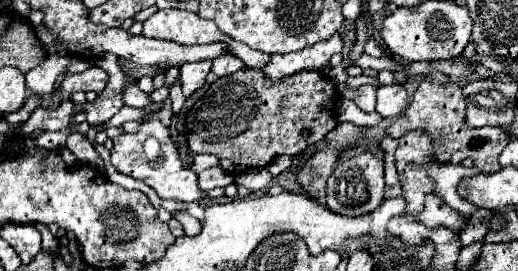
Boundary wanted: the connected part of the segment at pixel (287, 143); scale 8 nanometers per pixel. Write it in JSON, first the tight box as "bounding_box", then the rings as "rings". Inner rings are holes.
{"bounding_box":[185,67,337,175],"rings":[[[245,67],[229,77],[219,77],[191,107],[189,115],[195,115],[195,127],[185,133],[185,143],[193,153],[217,155],[221,169],[239,175],[253,167],[265,167],[279,155],[297,155],[325,137],[337,127],[337,103],[333,81],[319,71],[301,71],[273,83],[259,69]],[[303,129],[311,131],[307,141],[299,135]]]}

